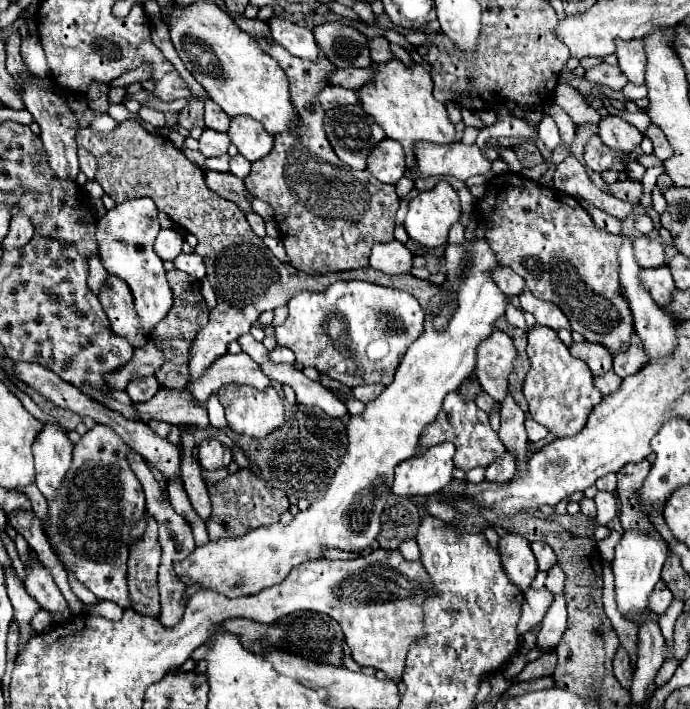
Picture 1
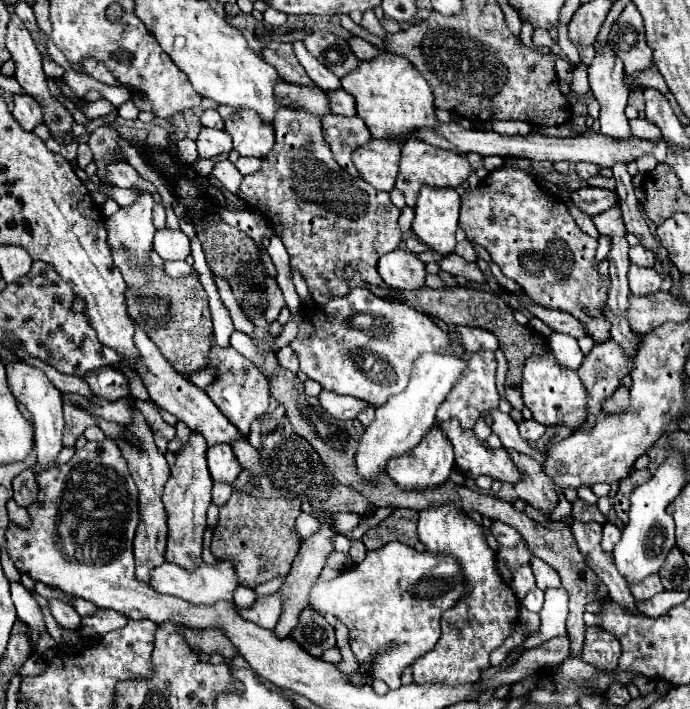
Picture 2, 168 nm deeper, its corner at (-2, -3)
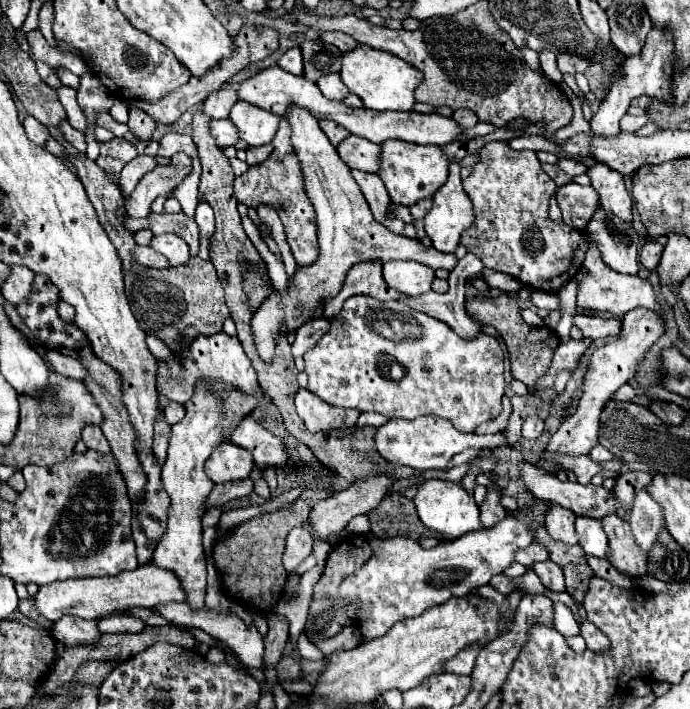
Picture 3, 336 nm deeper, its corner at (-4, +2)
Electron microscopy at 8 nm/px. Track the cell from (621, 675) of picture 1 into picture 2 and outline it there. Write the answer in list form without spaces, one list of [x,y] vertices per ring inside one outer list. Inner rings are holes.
[[[600,626],[586,628],[586,640],[584,640],[584,650],[582,650],[584,662],[600,670],[616,670],[620,652],[622,650],[616,636],[610,636]]]

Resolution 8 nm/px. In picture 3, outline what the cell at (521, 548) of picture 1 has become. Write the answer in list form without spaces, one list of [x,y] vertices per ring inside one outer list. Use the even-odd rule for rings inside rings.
[[[488,489],[486,499],[482,501],[482,505],[478,509],[480,509],[480,523],[484,527],[492,527],[508,515],[506,509],[502,507],[502,503],[500,503],[500,493],[494,491],[494,489]]]

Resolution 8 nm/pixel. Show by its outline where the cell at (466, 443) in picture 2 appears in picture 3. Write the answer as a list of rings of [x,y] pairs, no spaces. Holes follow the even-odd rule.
[[[534,465],[522,467],[522,479],[536,499],[550,499],[576,515],[604,519],[606,515],[616,513],[616,499],[612,491],[606,491],[604,487],[560,481],[556,475],[548,475]]]

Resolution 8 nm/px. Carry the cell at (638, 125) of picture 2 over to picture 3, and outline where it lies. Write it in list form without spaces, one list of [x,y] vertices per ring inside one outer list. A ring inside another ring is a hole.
[[[624,115],[624,117],[622,117],[622,121],[620,121],[620,129],[622,129],[622,131],[628,131],[628,133],[638,131],[642,125],[646,125],[646,115],[642,115],[642,117]]]

